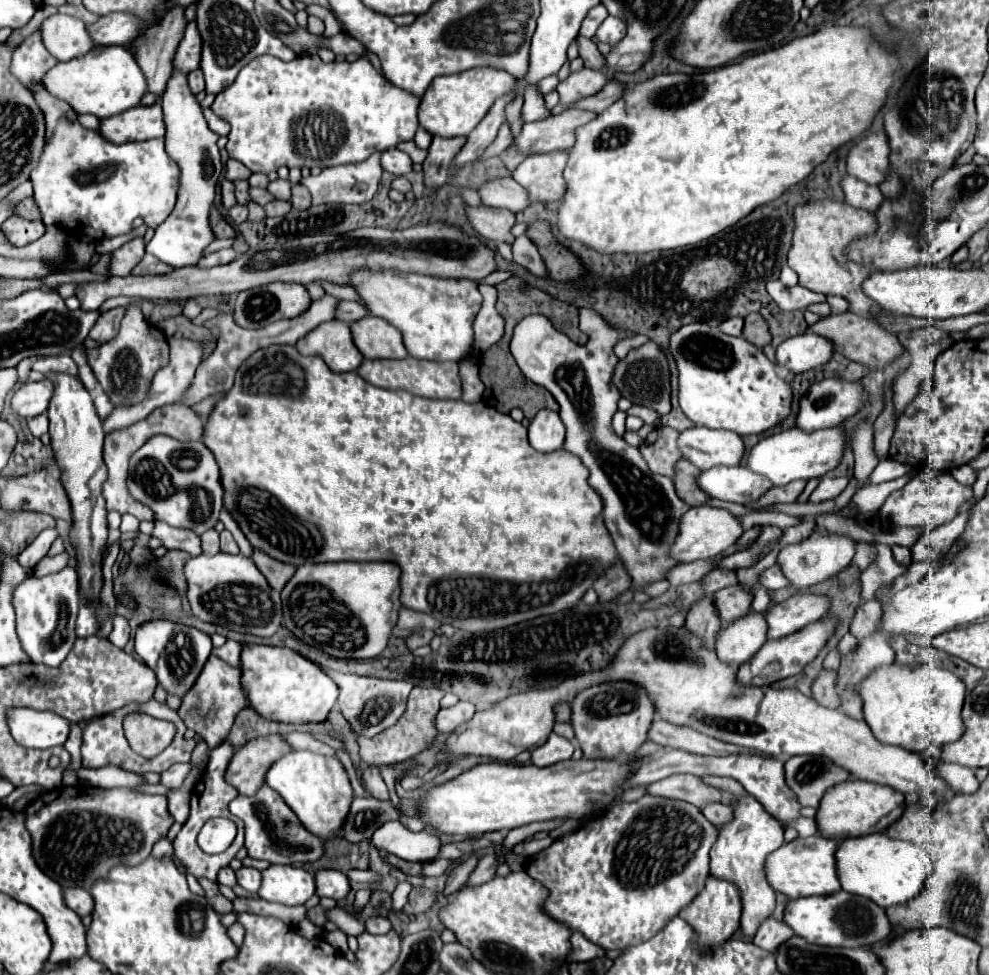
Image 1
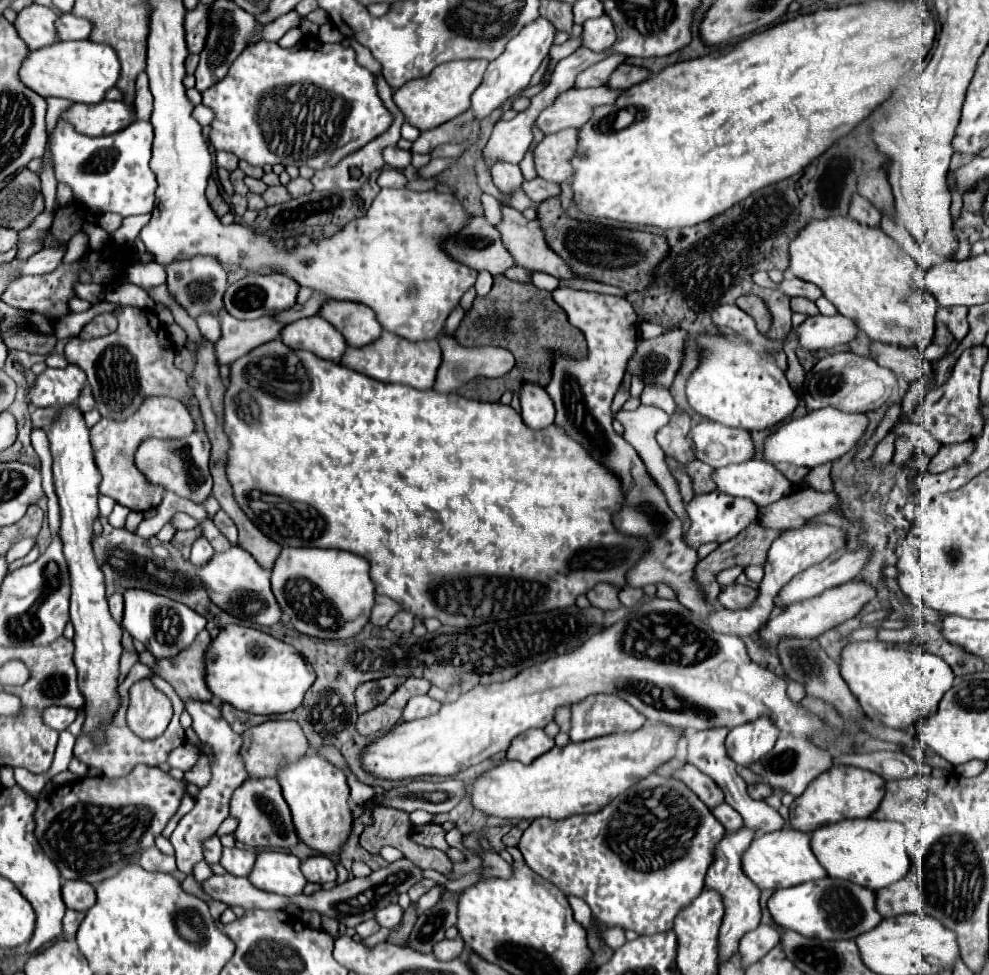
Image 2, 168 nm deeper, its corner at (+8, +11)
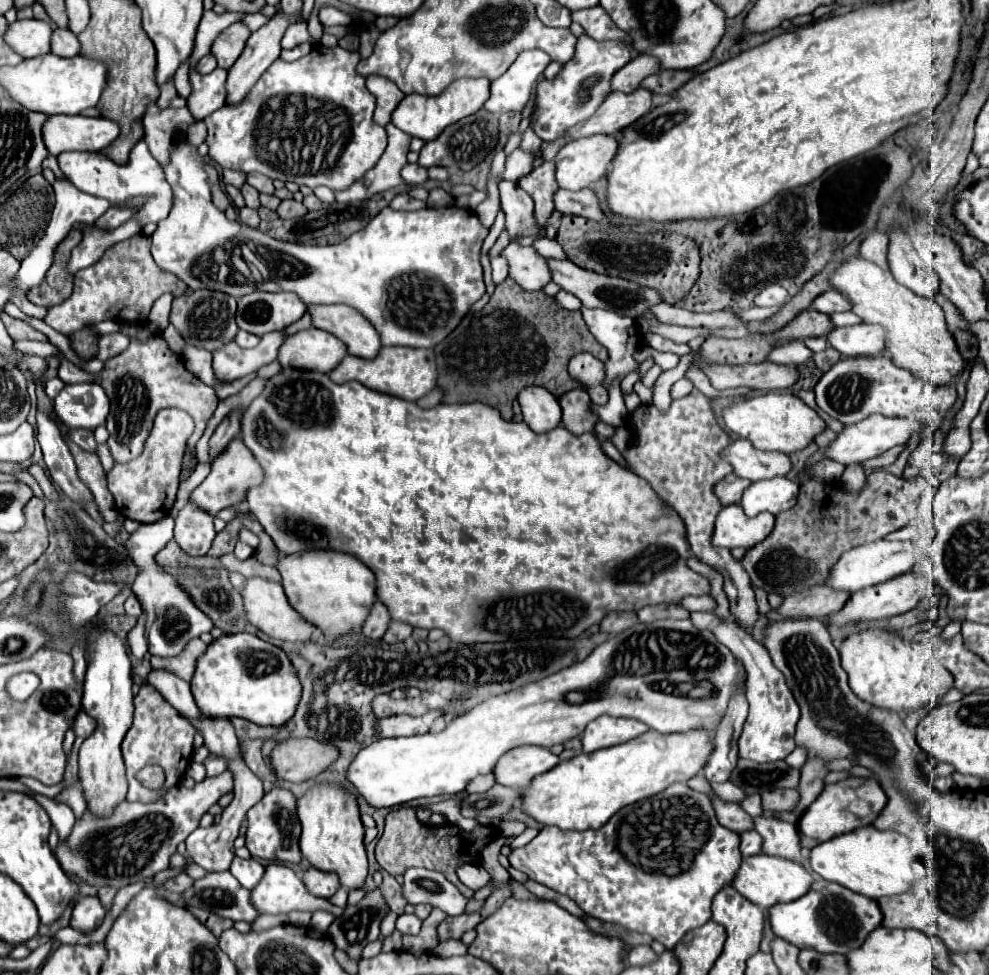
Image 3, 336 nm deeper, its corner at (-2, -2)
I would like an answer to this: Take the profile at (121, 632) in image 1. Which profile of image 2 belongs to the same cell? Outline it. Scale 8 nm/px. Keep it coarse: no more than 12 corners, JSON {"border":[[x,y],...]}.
{"border":[[115,592],[109,598],[115,622],[123,618],[123,594]]}

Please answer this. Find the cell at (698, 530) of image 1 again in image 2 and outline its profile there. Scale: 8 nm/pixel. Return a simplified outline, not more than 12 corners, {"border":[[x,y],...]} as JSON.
{"border":[[719,492],[695,496],[685,540],[693,548],[727,542],[759,508]]}

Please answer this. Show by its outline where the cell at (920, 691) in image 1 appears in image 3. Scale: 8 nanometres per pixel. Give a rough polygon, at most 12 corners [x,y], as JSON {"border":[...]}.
{"border":[[869,629],[839,653],[853,693],[899,715],[953,675],[925,645]]}

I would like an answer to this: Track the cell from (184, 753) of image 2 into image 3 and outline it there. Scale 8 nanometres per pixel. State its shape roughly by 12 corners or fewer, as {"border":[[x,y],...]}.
{"border":[[217,755],[203,761],[207,777],[221,775],[227,761]]}

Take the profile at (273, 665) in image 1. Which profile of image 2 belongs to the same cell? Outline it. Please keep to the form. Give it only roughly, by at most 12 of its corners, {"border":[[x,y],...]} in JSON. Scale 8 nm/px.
{"border":[[229,624],[205,684],[251,714],[303,702],[313,668],[289,644]]}

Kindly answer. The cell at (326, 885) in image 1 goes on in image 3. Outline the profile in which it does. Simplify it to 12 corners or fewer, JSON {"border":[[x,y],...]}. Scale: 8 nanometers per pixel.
{"border":[[313,867],[305,871],[307,891],[325,899],[341,887],[335,873]]}

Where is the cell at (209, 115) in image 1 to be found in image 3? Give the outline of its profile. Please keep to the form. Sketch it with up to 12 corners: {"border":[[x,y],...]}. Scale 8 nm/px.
{"border":[[203,121],[189,125],[187,139],[201,145],[207,137]]}

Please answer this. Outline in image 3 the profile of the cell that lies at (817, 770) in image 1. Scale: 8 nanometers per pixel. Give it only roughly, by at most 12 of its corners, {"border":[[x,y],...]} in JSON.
{"border":[[739,759],[731,781],[749,795],[799,789],[801,771],[785,761]]}

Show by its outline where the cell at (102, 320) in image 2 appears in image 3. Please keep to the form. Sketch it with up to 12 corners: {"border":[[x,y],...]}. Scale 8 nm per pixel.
{"border":[[123,333],[99,337],[97,359],[119,355],[129,345]]}

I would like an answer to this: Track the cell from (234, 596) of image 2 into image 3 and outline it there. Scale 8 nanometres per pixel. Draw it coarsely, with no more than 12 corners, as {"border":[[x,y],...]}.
{"border":[[247,577],[247,621],[281,641],[309,641],[315,627],[279,583]]}

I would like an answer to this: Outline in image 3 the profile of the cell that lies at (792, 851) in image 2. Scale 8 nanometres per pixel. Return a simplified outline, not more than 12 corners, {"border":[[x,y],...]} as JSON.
{"border":[[759,853],[733,887],[761,909],[807,895],[813,871]]}

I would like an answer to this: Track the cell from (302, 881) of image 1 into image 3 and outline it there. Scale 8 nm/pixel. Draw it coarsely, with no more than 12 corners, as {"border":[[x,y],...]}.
{"border":[[269,863],[251,891],[259,913],[327,909],[307,891],[297,873]]}

